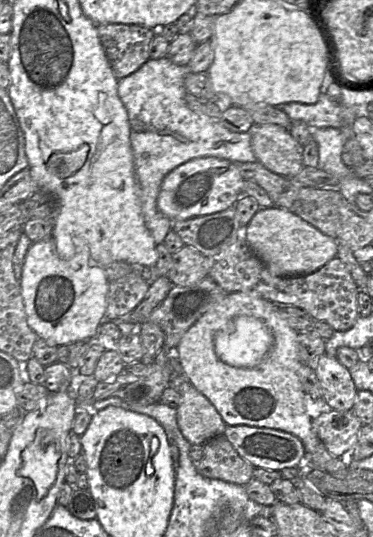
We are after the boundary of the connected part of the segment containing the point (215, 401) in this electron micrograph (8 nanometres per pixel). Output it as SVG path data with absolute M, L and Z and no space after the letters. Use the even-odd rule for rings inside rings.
M234 292L234 293L228 293L226 294L220 301L215 303L206 313L204 313L183 335L182 339L180 340L177 351L178 351L178 358L179 362L181 363L183 367L183 373L189 380L189 382L200 392L202 393L215 407L217 412L222 417L223 421L226 423L226 425L230 426L236 426L236 425L248 425L248 426L255 426L255 427L263 427L263 428L272 428L277 429L281 431L288 432L296 437L298 437L302 443L304 444L304 447L306 449L307 454L312 454L317 449L317 434L314 429L314 420L308 415L305 407L305 391L303 389L303 385L301 383L301 380L298 376L298 370L302 365L302 362L299 357L299 350L298 350L298 335L299 332L294 330L286 320L280 317L280 309L279 306L290 306L286 304L275 304L269 300L266 300L258 295L250 295L245 292ZM245 315L245 316L252 316L264 323L264 325L271 331L273 335L273 345L264 357L264 359L255 367L253 368L239 368L239 367L233 367L231 365L228 365L221 361L216 353L214 348L214 337L215 334L223 329L227 323L232 321L234 318Z

